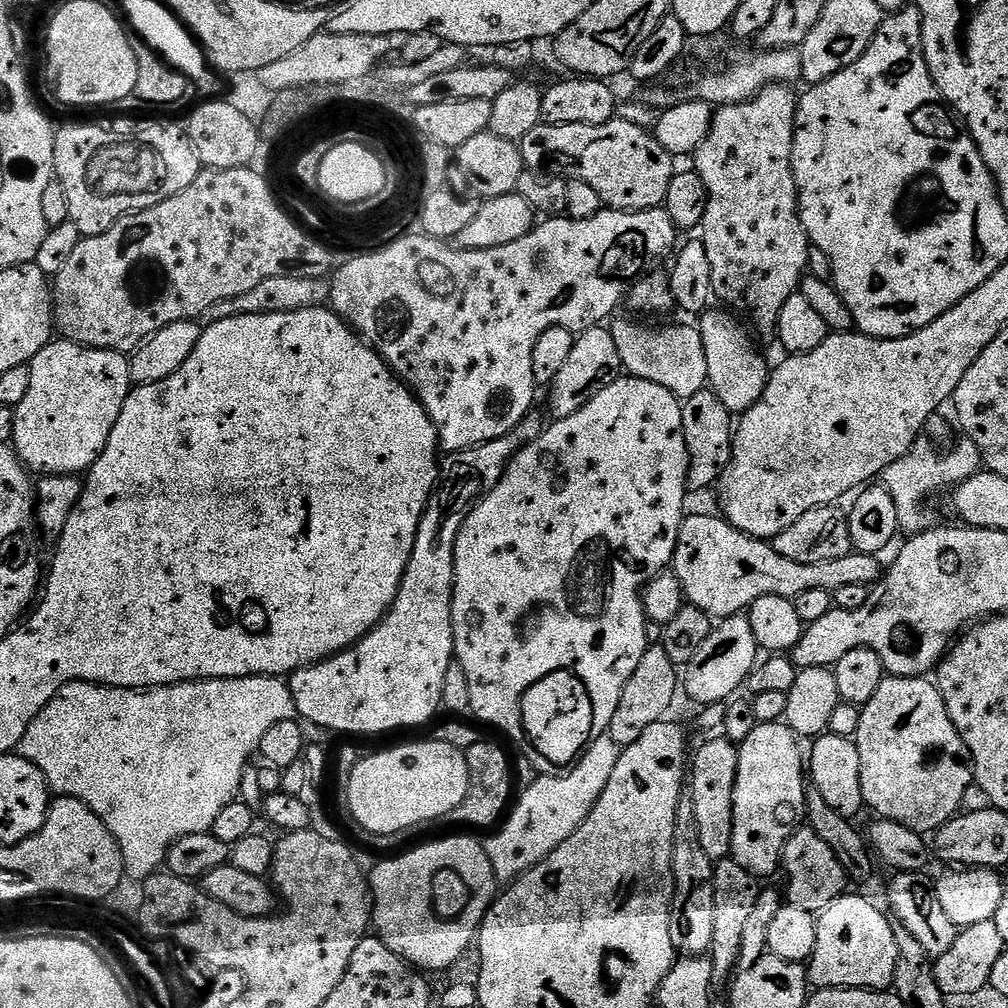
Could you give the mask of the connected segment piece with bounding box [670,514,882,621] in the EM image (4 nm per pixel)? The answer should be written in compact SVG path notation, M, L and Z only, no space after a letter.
M685 515L682 526L678 530L678 546L672 556L671 571L675 572L678 582L684 591L685 601L691 607L702 610L707 616L717 621L727 620L729 616L739 616L747 613L758 598L777 596L795 601L798 594L806 594L806 590L826 590L835 593L842 586L875 585L882 575L879 559L876 556L863 554L849 554L842 558L830 559L827 562L793 562L791 558L782 558L778 550L774 550L771 543L759 540L742 530L738 530L723 515L692 516Z

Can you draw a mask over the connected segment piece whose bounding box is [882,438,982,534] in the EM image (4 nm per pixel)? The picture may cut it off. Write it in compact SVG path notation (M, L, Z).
M932 438L915 440L898 458L898 462L890 462L882 474L882 487L894 498L894 506L898 510L899 531L904 534L915 534L925 531L929 527L928 512L924 509L924 503L928 496L940 492L943 488L955 489L966 478L970 478L975 472L981 471L982 457L978 446L972 440L960 438L949 452L939 452L936 449L937 441Z

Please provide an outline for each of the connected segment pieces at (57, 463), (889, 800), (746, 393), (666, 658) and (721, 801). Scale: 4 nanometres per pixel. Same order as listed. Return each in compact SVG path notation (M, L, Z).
M63 338L53 339L47 344L41 352L37 354L28 365L30 370L30 386L26 389L26 398L22 398L22 402L18 402L18 406L14 409L14 434L12 435L10 444L16 449L16 456L24 463L29 473L37 474L41 477L45 476L75 476L77 474L87 473L93 462L102 454L102 450L106 450L106 442L110 438L110 430L114 430L114 422L118 422L118 414L122 414L122 406L126 402L129 392L132 391L134 385L132 375L128 369L129 357L122 352L107 352L105 348L86 348L82 344L74 344L70 340Z
M889 675L885 678L878 686L878 690L874 690L874 698L870 698L870 702L861 707L860 721L858 722L858 730L856 731L854 739L856 749L858 750L858 762L860 763L862 798L869 809L873 808L873 810L876 811L875 815L879 817L879 819L893 820L921 834L932 834L935 833L936 829L941 828L945 822L957 815L962 794L966 794L966 790L974 782L972 755L968 752L966 742L962 742L962 734L958 734L954 722L950 722L950 714L946 710L946 702L931 679L893 675Z
M709 310L698 321L702 350L706 350L707 387L718 398L718 402L726 406L728 412L742 414L753 408L758 398L762 398L768 385L770 364L752 349L752 340L748 337L749 329L731 311L720 311L724 312Z
M663 643L648 645L642 654L642 662L638 662L638 670L630 674L630 682L622 690L622 698L618 701L618 710L614 710L614 718L610 718L610 726L606 735L622 750L630 747L650 726L661 723L664 716L672 708L678 696L678 666L670 662L670 654L666 654Z
M723 738L708 740L690 760L690 795L694 802L694 818L698 818L698 842L714 862L732 854L732 803L738 774L737 745Z

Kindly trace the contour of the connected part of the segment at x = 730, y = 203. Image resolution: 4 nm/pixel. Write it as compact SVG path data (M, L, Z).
M777 82L763 88L751 100L717 107L712 113L710 130L702 146L694 153L694 170L702 182L706 182L708 195L702 239L706 246L706 258L710 258L710 278L715 299L737 313L744 312L743 319L753 329L756 327L758 331L768 334L775 333L778 314L782 306L786 306L786 298L797 295L800 281L808 272L810 241L800 221L798 193L792 173L798 96L788 88L791 87Z

